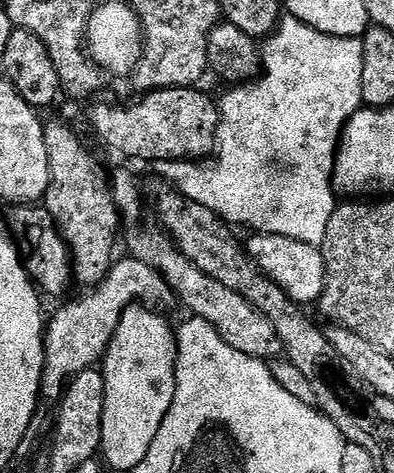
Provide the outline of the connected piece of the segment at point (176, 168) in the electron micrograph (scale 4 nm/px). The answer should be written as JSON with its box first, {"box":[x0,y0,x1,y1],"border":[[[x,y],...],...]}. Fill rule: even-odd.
{"box":[160,17,364,245],"border":[[[286,17],[281,20],[281,22],[277,26],[277,30],[274,31],[269,38],[265,40],[264,46],[261,48],[260,54],[262,56],[262,70],[261,70],[261,78],[257,80],[256,85],[258,87],[250,86],[250,85],[238,85],[233,89],[227,90],[230,91],[227,93],[223,99],[220,99],[220,118],[218,121],[218,138],[216,140],[216,154],[213,157],[207,158],[205,161],[166,161],[161,164],[162,171],[160,171],[161,178],[169,180],[170,183],[174,185],[177,189],[179,189],[183,194],[185,194],[192,201],[199,202],[200,205],[207,206],[208,209],[212,210],[221,218],[225,220],[226,223],[230,225],[236,225],[239,223],[242,227],[251,227],[254,231],[263,231],[266,237],[272,235],[279,235],[282,239],[295,239],[296,241],[300,241],[301,243],[307,245],[318,245],[321,244],[322,238],[324,237],[324,233],[328,229],[328,221],[332,217],[332,213],[334,212],[336,206],[336,192],[334,189],[334,184],[332,182],[334,178],[334,157],[338,149],[339,142],[342,137],[342,131],[346,128],[346,122],[350,120],[354,114],[358,112],[358,110],[363,106],[362,102],[362,78],[364,77],[364,45],[362,44],[361,39],[341,39],[340,37],[332,37],[331,35],[325,35],[324,33],[320,33],[316,29],[312,29],[306,23],[300,22],[299,19],[295,19],[293,17]]]}

